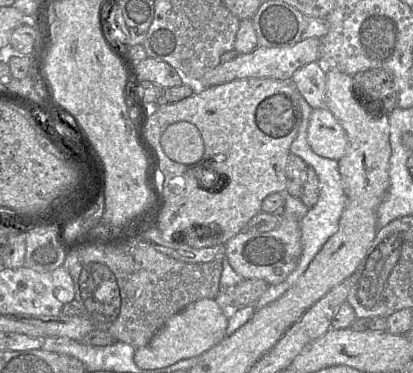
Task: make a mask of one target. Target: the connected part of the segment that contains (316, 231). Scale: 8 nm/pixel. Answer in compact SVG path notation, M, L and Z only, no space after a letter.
M302 119L298 134L291 144L290 152L302 158L308 166L314 169L319 181L319 198L317 203L308 209L300 198L294 197L287 192L284 193L284 205L276 212L282 219L300 221L302 254L297 267L284 282L277 285L269 285L268 289L256 302L255 311L277 300L300 278L323 245L337 232L339 221L346 205L346 195L339 172L338 161L321 157L310 148L307 141L308 120Z

